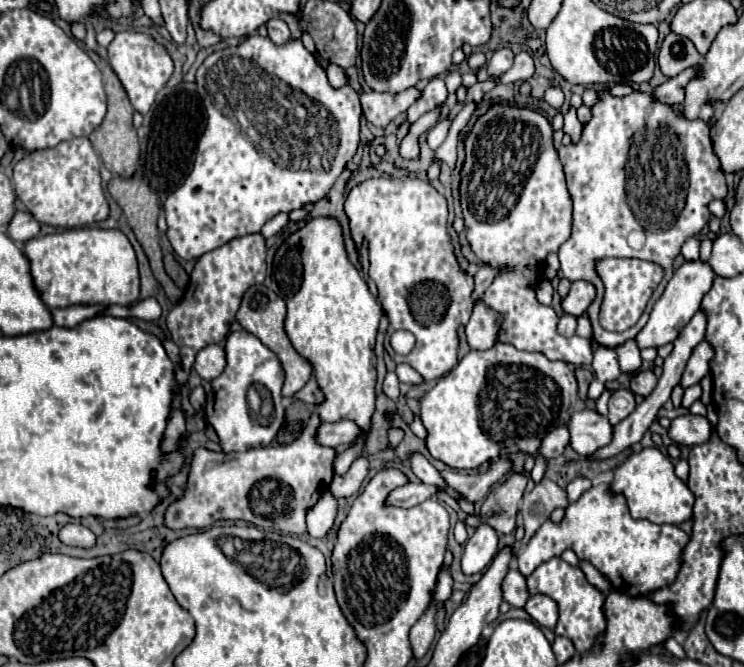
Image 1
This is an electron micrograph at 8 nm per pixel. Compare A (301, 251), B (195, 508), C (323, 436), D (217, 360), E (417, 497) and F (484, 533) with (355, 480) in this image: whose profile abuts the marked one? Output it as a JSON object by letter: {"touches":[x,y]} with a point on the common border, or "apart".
{"A":{"touches":[349,467]},"B":{"touches":[331,481]},"C":"apart","D":"apart","E":"apart","F":"apart"}

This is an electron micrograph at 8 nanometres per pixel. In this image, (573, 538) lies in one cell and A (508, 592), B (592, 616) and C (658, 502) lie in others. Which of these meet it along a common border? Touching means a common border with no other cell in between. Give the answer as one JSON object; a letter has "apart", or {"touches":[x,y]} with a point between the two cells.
{"A":{"touches":[520,572]},"B":{"touches":[543,562]},"C":{"touches":[636,518]}}

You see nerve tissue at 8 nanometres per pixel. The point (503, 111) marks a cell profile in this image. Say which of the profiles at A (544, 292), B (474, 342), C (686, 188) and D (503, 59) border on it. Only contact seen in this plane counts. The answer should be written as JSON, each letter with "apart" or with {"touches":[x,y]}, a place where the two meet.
{"A":{"touches":[537,297]},"B":{"touches":[496,315]},"C":{"touches":[571,198]},"D":"apart"}

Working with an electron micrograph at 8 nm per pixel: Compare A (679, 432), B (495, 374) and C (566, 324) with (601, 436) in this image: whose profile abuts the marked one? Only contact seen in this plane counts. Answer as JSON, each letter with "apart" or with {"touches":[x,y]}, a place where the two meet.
{"A":"apart","B":{"touches":[570,416]},"C":"apart"}

